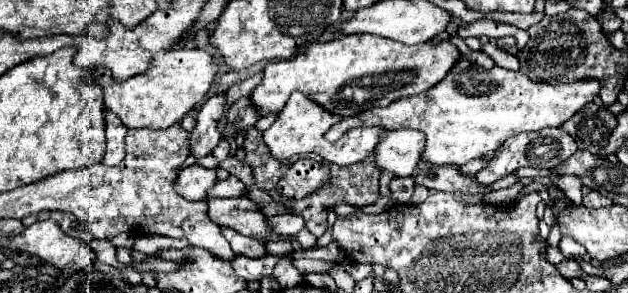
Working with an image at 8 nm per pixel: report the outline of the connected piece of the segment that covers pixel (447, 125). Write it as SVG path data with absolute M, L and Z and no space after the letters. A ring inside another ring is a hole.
M460 60L454 66L454 70L450 70L450 74L428 92L396 100L386 108L372 108L372 118L366 124L368 126L378 124L386 130L400 130L400 128L420 130L426 134L426 150L422 154L424 160L436 166L444 166L444 164L462 166L488 152L494 152L498 146L502 146L502 142L506 142L514 134L542 130L546 126L562 126L574 114L580 114L582 108L598 96L598 92L600 92L598 80L574 80L570 84L544 84L522 76L522 72L506 70L500 66L486 70L482 66L470 64L468 60Z

